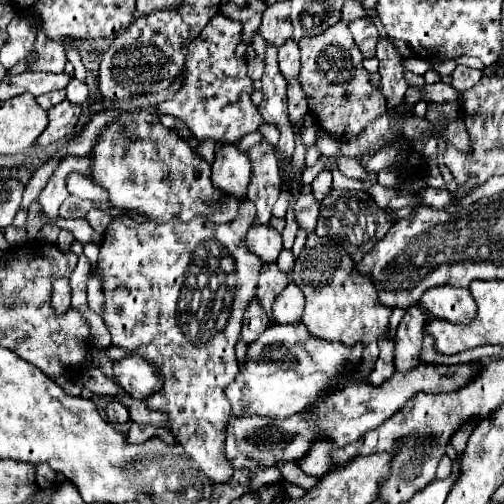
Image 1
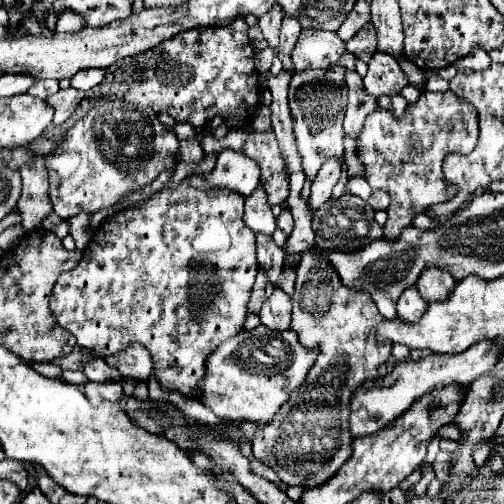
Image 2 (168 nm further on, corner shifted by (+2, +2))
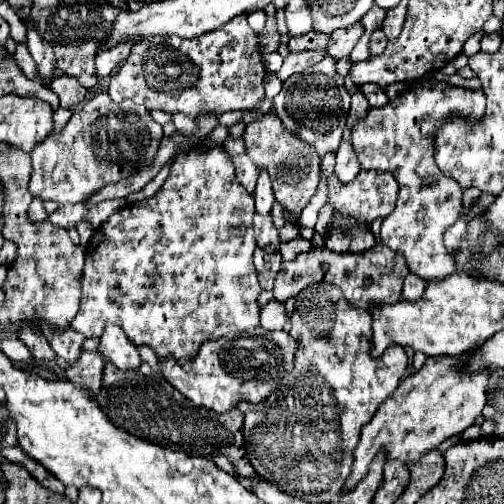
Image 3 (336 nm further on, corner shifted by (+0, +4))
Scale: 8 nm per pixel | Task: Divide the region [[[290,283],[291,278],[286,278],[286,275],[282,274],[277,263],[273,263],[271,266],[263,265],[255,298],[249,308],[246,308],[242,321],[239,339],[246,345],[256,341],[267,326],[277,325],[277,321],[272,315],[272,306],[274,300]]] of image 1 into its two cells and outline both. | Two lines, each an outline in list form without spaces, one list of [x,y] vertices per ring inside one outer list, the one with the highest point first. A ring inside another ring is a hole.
[[[273,263],[271,266],[263,265],[255,298],[259,301],[259,306],[266,312],[269,325],[277,325],[277,321],[272,315],[272,306],[274,305],[274,300],[290,283],[291,278],[286,278],[286,275],[282,274],[281,270],[278,269],[277,263]]]
[[[254,298],[249,308],[246,308],[239,339],[246,345],[250,345],[264,333],[267,326],[269,326],[269,320],[266,312],[259,306],[257,298]]]

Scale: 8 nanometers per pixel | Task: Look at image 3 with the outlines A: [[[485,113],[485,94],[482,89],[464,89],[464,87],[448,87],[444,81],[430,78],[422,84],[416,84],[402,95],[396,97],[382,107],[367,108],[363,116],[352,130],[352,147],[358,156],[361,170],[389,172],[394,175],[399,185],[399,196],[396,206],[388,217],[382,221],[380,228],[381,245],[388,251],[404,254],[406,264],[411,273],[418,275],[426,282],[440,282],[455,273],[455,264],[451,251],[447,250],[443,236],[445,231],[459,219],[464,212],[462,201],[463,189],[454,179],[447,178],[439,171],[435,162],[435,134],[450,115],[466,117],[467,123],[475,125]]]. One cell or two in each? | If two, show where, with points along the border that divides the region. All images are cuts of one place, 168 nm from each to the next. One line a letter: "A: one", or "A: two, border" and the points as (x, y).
A: one

